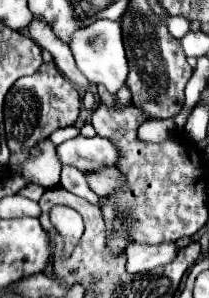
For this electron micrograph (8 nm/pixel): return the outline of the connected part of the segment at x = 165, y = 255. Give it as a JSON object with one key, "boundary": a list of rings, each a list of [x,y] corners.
{"boundary":[[[131,242],[125,252],[127,252],[127,272],[129,274],[149,272],[157,266],[165,266],[177,256],[175,244],[171,244],[171,242],[163,242],[157,246]]]}

